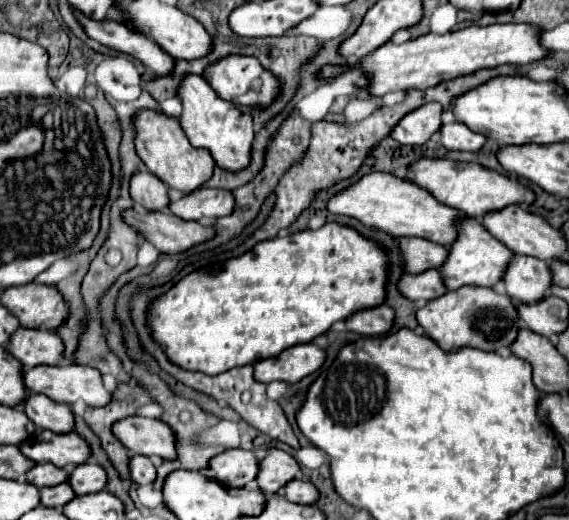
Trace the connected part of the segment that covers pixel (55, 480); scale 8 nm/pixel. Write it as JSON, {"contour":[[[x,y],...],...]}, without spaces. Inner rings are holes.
{"contour":[[[35,464],[27,472],[27,482],[43,488],[43,486],[55,486],[67,480],[67,470],[65,468],[55,468],[53,464]]]}

